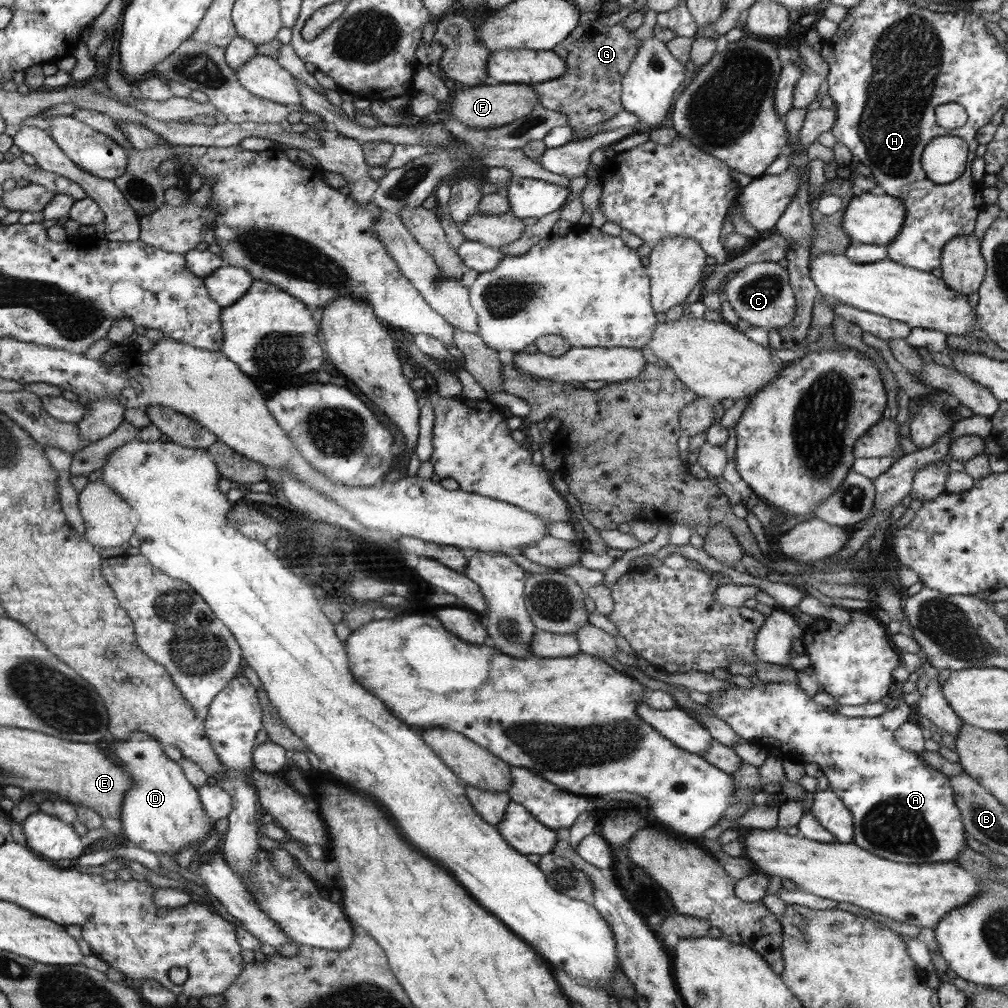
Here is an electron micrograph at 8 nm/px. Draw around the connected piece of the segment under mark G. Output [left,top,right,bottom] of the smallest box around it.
[534,18,642,132]

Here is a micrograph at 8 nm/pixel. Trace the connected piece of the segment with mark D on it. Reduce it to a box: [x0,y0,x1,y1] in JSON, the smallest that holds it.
[101,731,216,860]

